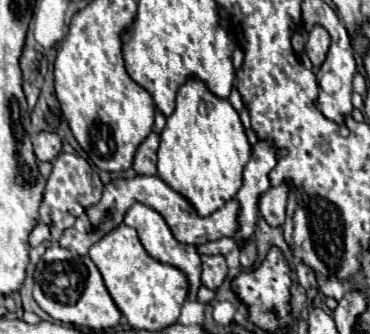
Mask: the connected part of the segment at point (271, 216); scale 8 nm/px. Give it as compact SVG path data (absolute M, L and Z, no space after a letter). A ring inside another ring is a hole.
M280 184L276 188L268 188L260 196L258 208L270 226L282 226L284 212L286 212L286 198L288 198L288 186L286 184Z

